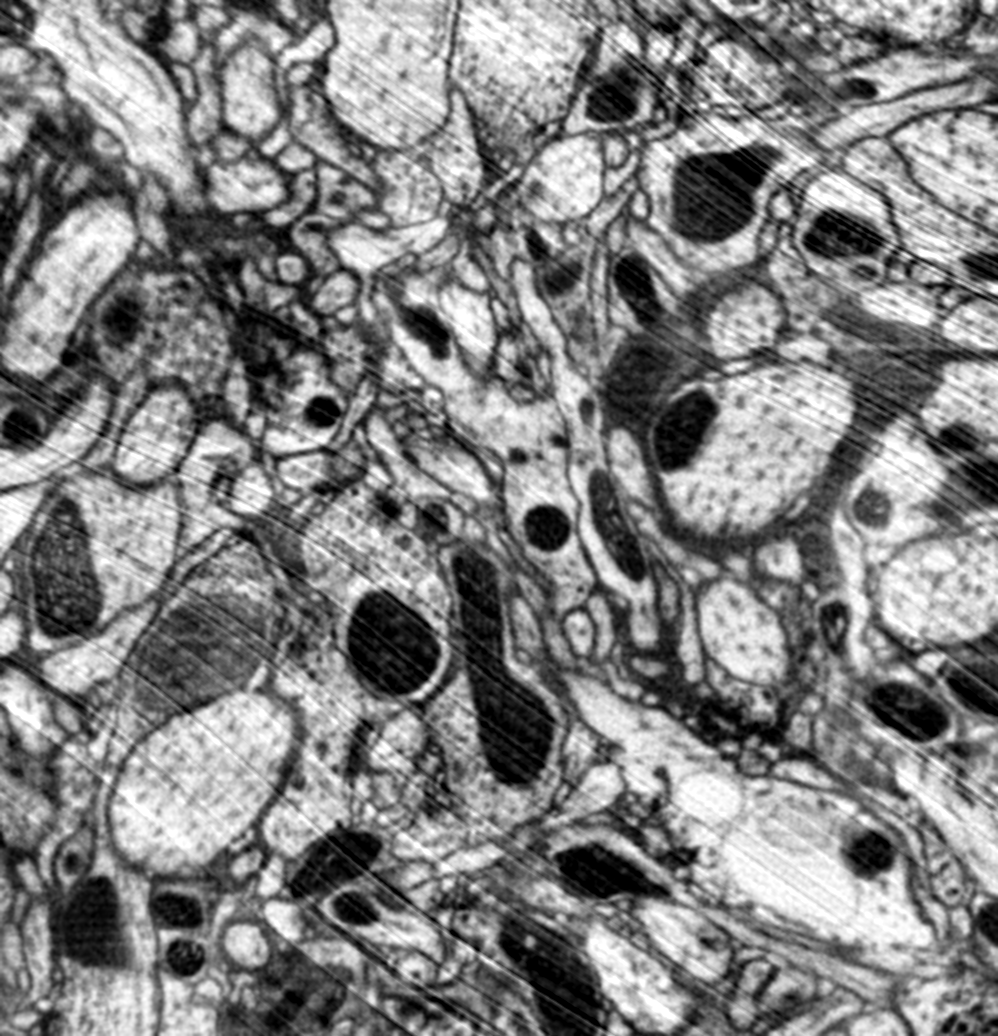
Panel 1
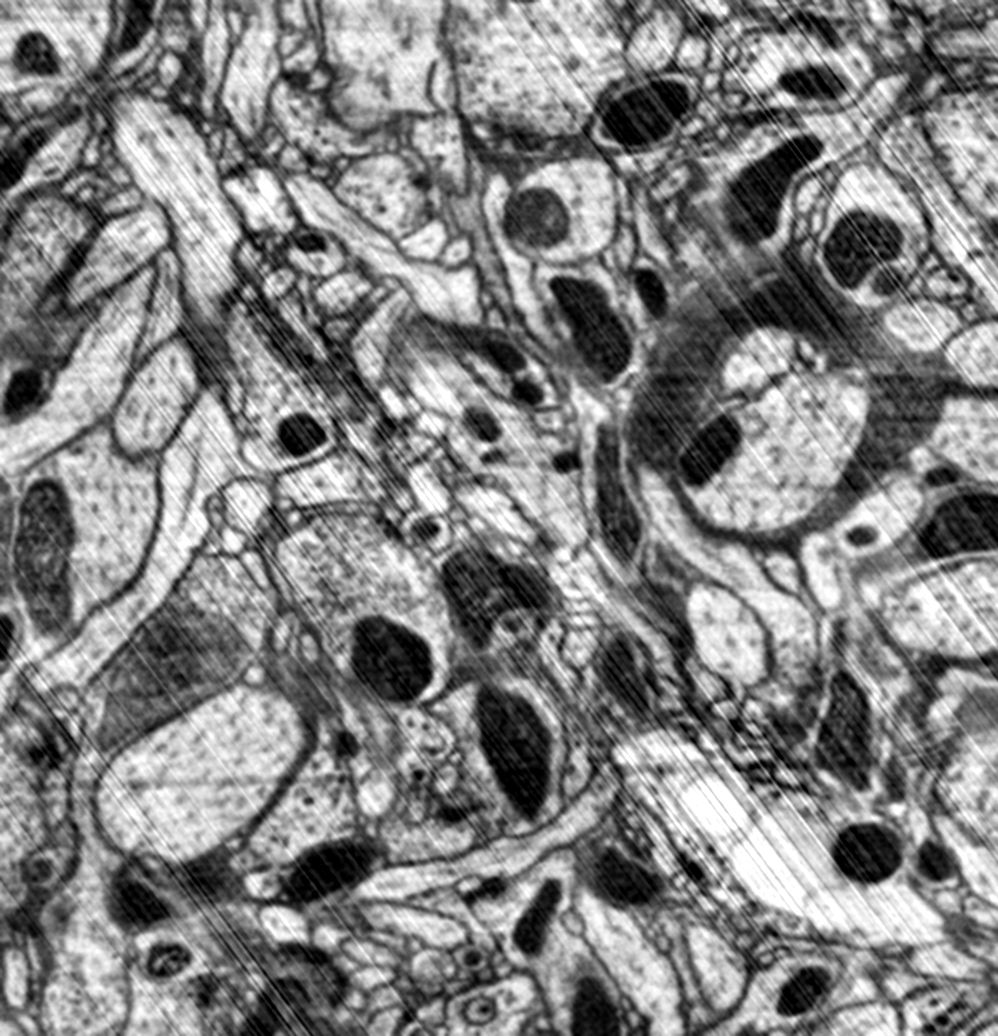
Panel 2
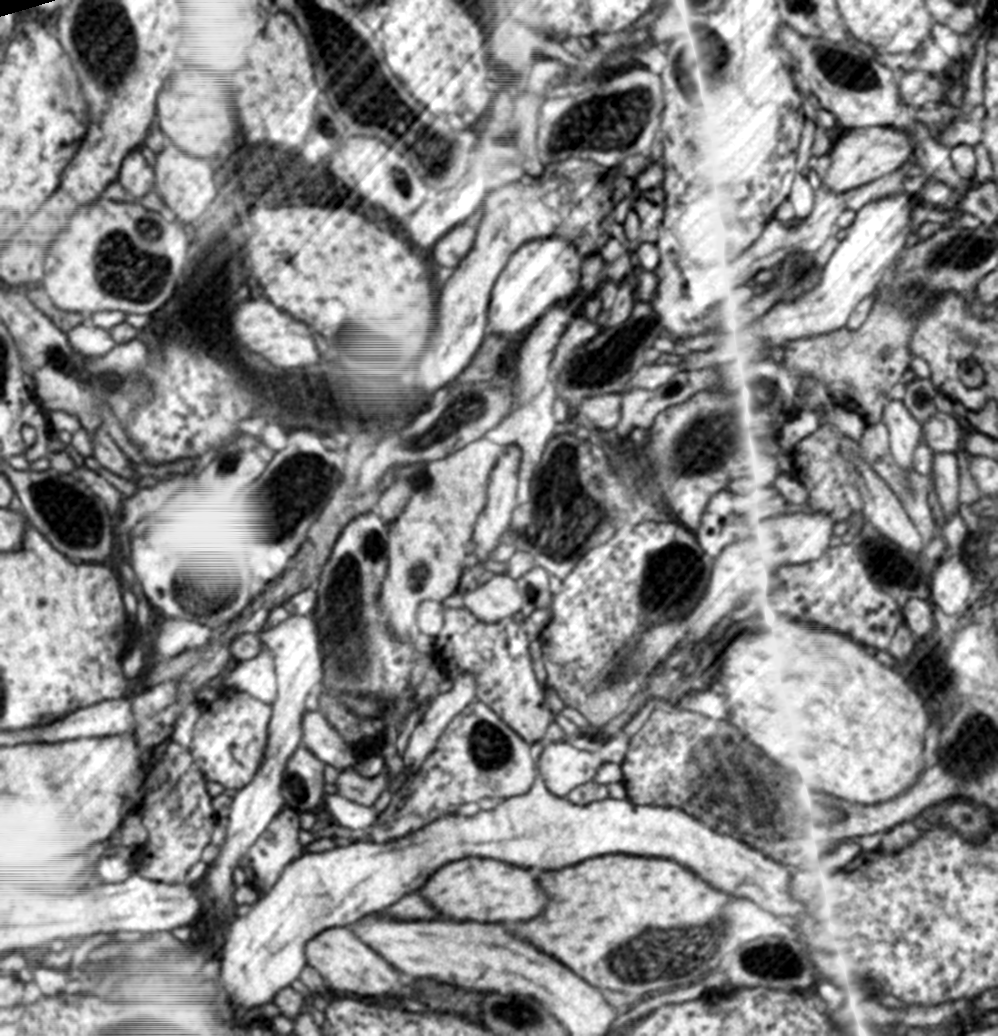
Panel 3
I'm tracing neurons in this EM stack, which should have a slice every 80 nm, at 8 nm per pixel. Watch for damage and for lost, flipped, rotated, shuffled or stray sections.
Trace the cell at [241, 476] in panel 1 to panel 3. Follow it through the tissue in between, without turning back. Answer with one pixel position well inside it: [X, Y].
[563, 767]

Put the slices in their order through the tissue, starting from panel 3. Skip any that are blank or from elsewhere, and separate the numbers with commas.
3, 2, 1

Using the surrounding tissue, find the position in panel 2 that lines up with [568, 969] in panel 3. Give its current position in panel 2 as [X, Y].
[57, 442]

